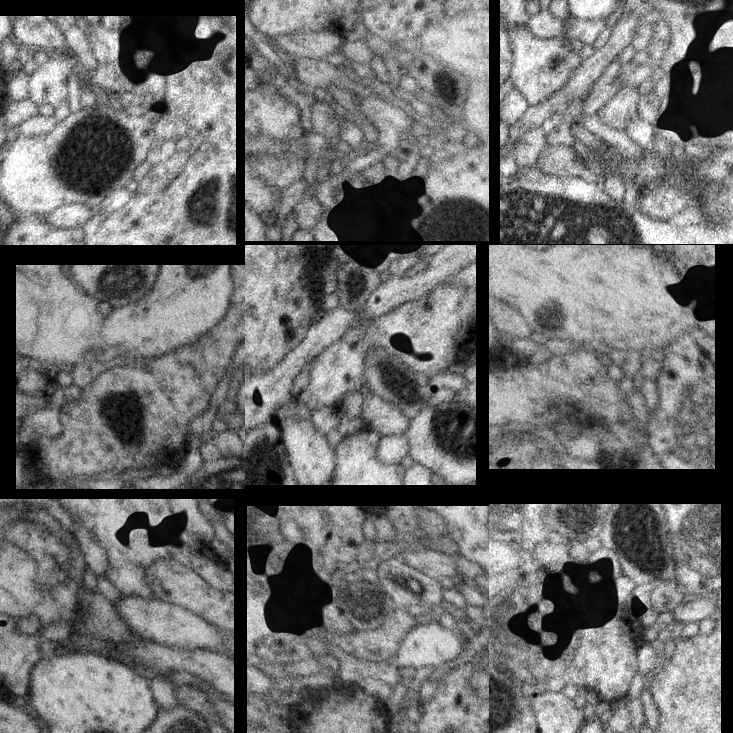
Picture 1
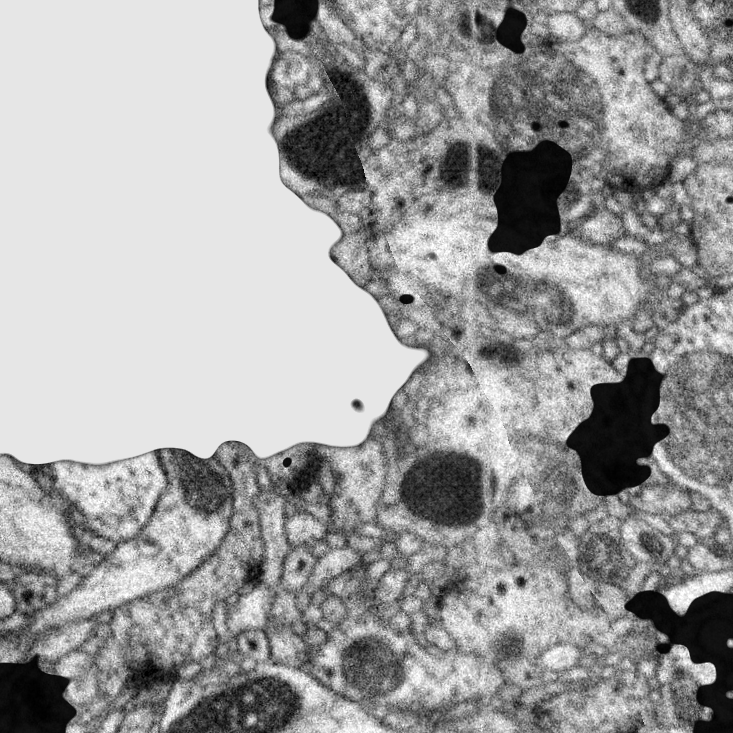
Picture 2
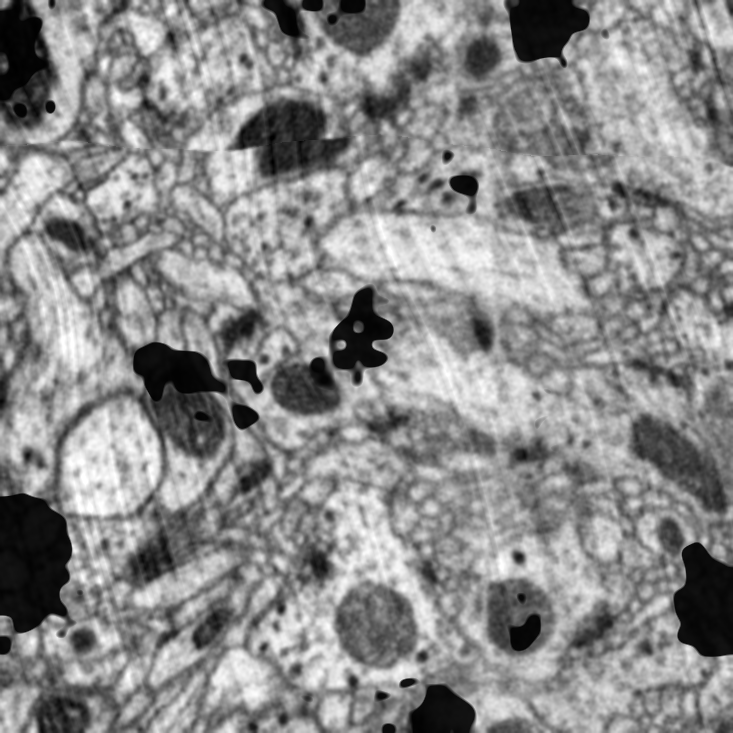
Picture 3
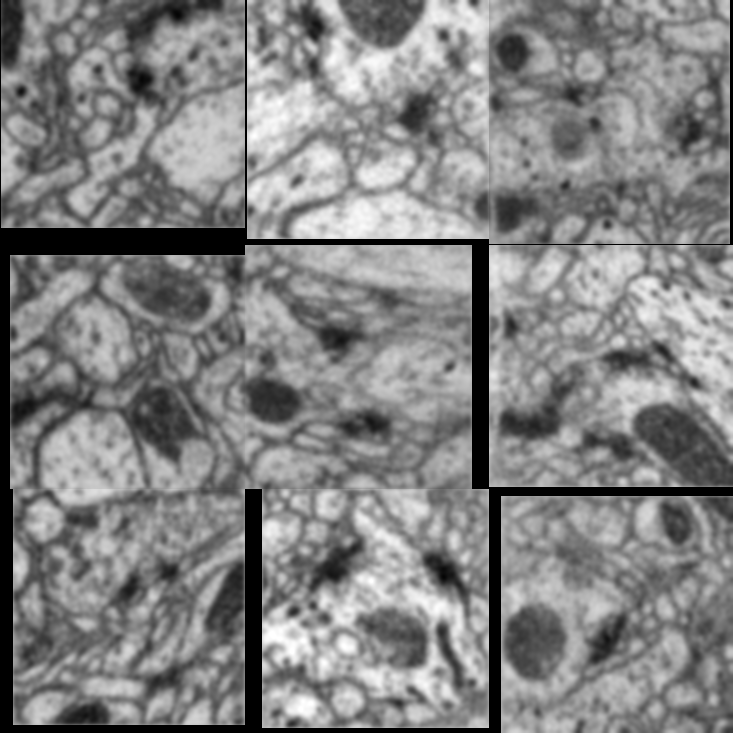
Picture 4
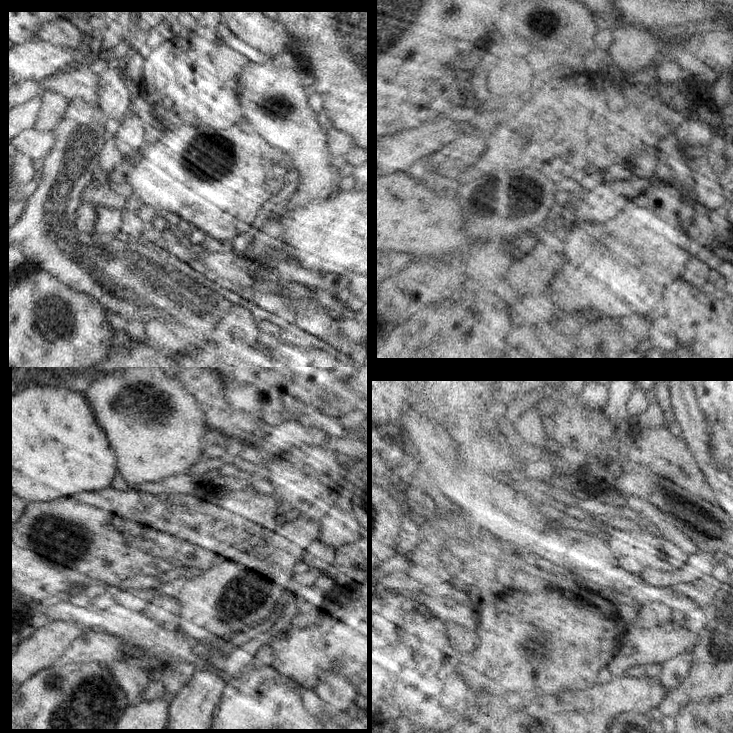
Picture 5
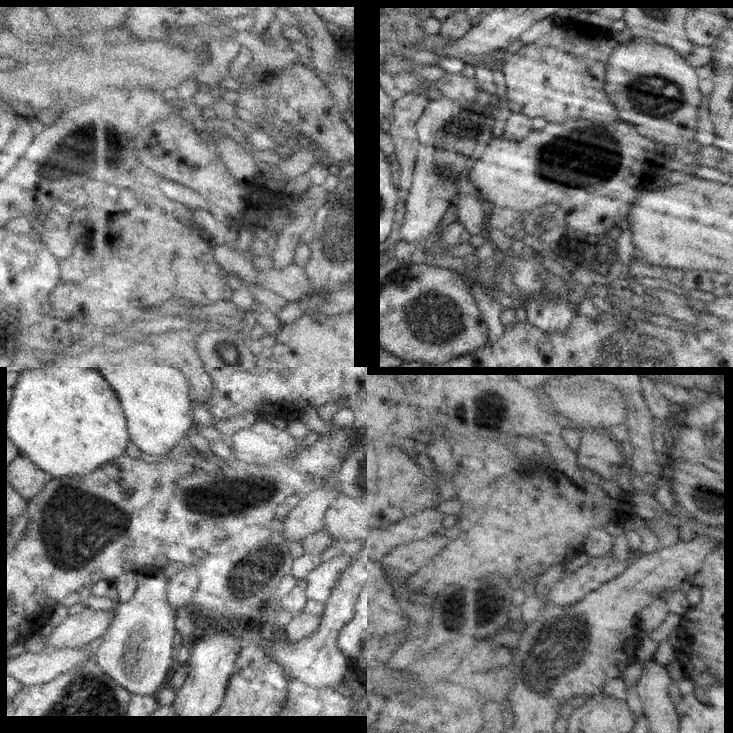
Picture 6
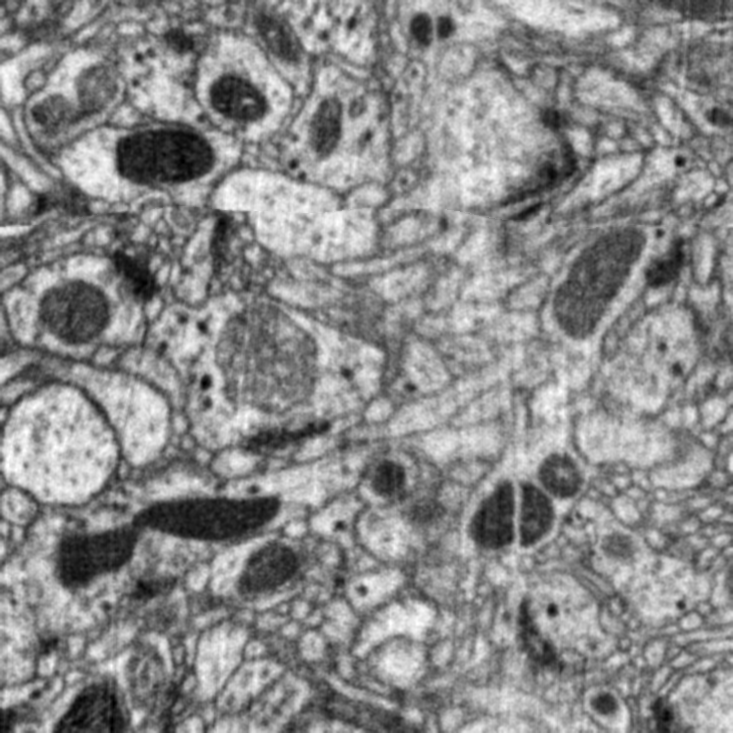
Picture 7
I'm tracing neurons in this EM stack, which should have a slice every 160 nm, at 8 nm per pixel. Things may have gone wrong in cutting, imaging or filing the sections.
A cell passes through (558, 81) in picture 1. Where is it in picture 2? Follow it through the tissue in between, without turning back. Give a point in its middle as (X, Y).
(298, 565)

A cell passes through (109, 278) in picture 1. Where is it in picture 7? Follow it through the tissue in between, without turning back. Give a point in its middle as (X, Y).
(49, 444)

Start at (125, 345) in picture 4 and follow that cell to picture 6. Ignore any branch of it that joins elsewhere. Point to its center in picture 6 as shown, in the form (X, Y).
(424, 314)

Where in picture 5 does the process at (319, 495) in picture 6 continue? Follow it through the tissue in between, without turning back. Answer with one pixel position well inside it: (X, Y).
(287, 546)

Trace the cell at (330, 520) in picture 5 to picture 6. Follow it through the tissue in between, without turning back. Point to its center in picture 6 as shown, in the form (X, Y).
(347, 520)

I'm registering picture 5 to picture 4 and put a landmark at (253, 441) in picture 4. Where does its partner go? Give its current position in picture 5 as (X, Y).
(298, 445)

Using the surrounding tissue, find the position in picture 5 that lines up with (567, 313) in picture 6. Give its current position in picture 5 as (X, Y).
(195, 317)

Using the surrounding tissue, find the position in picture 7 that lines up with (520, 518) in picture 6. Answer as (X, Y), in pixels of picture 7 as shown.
(495, 140)

